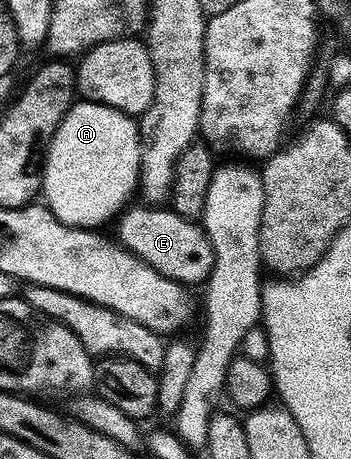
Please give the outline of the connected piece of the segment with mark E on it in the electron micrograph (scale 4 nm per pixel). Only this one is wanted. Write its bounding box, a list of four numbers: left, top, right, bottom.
[118,204,215,287]

